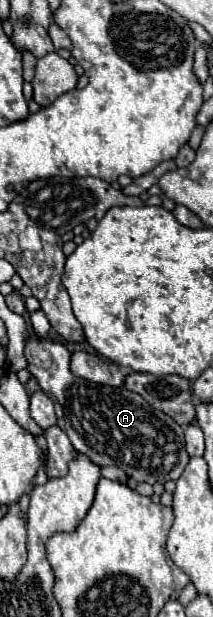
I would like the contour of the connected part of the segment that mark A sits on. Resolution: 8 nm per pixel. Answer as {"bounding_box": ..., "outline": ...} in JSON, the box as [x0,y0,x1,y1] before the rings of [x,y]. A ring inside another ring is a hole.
{"bounding_box":[25,335,189,485],"outline":[[[29,335],[25,357],[29,361],[27,369],[41,389],[63,405],[67,421],[65,433],[79,453],[87,455],[99,467],[117,465],[135,481],[147,481],[151,485],[165,483],[167,479],[177,481],[181,477],[189,455],[185,451],[183,427],[169,415],[153,409],[141,395],[125,387],[107,387],[75,377],[69,369],[71,353],[57,341]]]}

